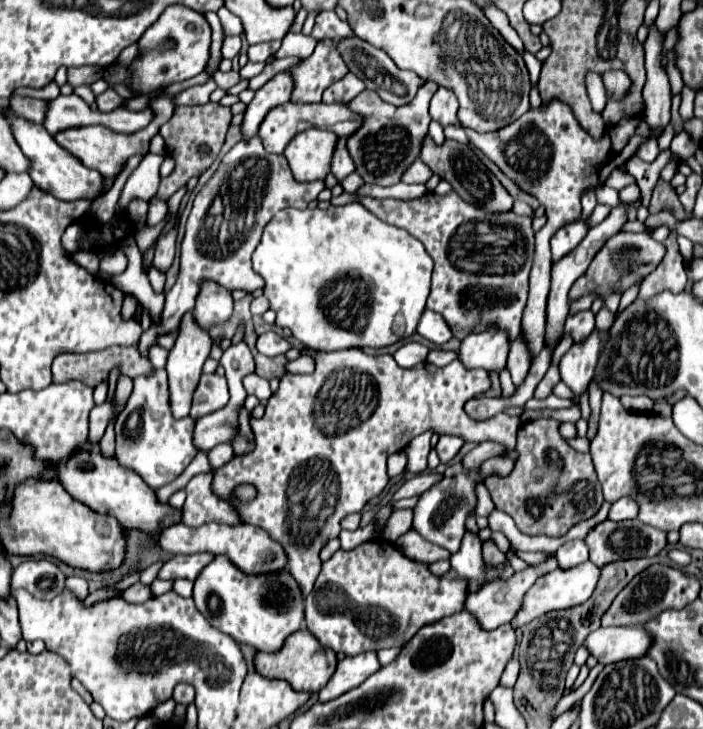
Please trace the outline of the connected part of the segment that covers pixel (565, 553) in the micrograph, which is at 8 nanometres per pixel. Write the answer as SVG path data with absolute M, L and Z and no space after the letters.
M569 540L557 550L559 568L573 568L585 560L589 560L589 548L585 540Z

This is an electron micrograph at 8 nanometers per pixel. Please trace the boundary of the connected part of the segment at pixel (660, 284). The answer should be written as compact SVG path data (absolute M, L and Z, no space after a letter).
M671 230L669 238L663 242L663 246L667 248L667 252L665 252L659 268L655 268L655 272L651 272L651 276L647 276L647 280L643 280L639 298L649 298L667 288L671 292L681 292L687 286L687 276L683 270L683 256L677 248L675 230Z

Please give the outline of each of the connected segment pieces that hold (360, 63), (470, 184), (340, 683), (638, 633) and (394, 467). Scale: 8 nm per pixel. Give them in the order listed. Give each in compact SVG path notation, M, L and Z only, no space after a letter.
M357 36L343 38L343 40L339 42L339 52L341 52L343 60L345 60L347 66L349 66L349 72L353 72L355 76L359 76L369 90L375 90L375 92L381 96L381 100L385 100L385 102L389 102L389 104L395 104L395 106L409 104L409 102L415 98L417 90L425 84L425 82L423 82L419 76L415 76L413 72L403 72L403 70L399 70L399 68L395 66L395 62L393 62L383 50L373 48L371 44L363 42L363 40L357 38Z
M427 134L423 138L423 148L419 150L419 158L431 168L433 174L447 180L463 200L473 202L475 206L479 206L483 210L489 210L489 212L497 212L497 214L511 210L513 198L505 190L505 186L493 176L493 172L477 158L471 144L459 144L459 142L453 142L453 140L445 140L443 144L435 144L431 140L431 136Z
M363 652L359 656L343 658L337 664L327 686L319 690L319 694L317 694L319 702L327 702L327 700L333 700L335 696L341 696L343 692L349 692L351 688L355 688L363 680L367 680L373 672L377 672L379 666L381 664L375 656L375 652Z
M599 628L585 640L591 656L601 664L619 660L635 660L645 656L653 644L653 636L643 628Z
M403 450L391 454L387 459L387 473L389 477L393 478L403 474L405 466L407 466L407 454Z

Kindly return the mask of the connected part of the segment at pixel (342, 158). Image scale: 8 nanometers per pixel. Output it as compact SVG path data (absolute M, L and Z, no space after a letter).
M339 138L337 146L335 146L335 154L331 160L331 172L335 174L337 180L343 180L345 176L349 176L355 170L355 162L351 160L349 152L347 152L347 142L345 138Z

